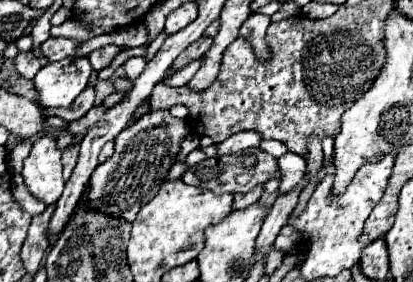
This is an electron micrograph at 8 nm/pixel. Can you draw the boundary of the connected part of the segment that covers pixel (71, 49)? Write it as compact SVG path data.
M56 37L56 39L48 39L42 43L40 51L48 61L60 61L64 57L76 57L76 49L82 45L82 41L76 39L64 39L64 37Z

